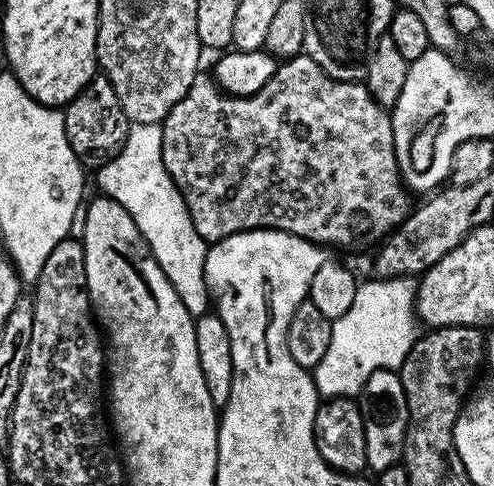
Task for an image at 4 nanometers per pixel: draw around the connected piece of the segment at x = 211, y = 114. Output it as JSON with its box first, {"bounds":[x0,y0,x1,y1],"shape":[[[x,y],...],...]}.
{"bounds":[162,54,410,247],"shape":[[[299,54],[292,59],[281,62],[276,68],[274,77],[258,89],[253,95],[229,95],[222,93],[215,78],[211,74],[198,73],[186,89],[186,97],[170,109],[170,113],[162,124],[162,157],[166,165],[166,173],[180,190],[186,209],[190,213],[190,221],[194,221],[194,229],[204,238],[205,243],[211,245],[220,239],[237,235],[239,231],[285,231],[308,239],[312,243],[319,243],[332,247],[356,247],[359,243],[372,243],[383,240],[399,227],[400,223],[410,214],[408,207],[409,192],[400,177],[400,161],[396,158],[394,149],[394,129],[392,116],[383,107],[379,107],[368,88],[363,82],[353,81],[344,83],[340,79],[332,79],[320,66],[306,54]]]}

